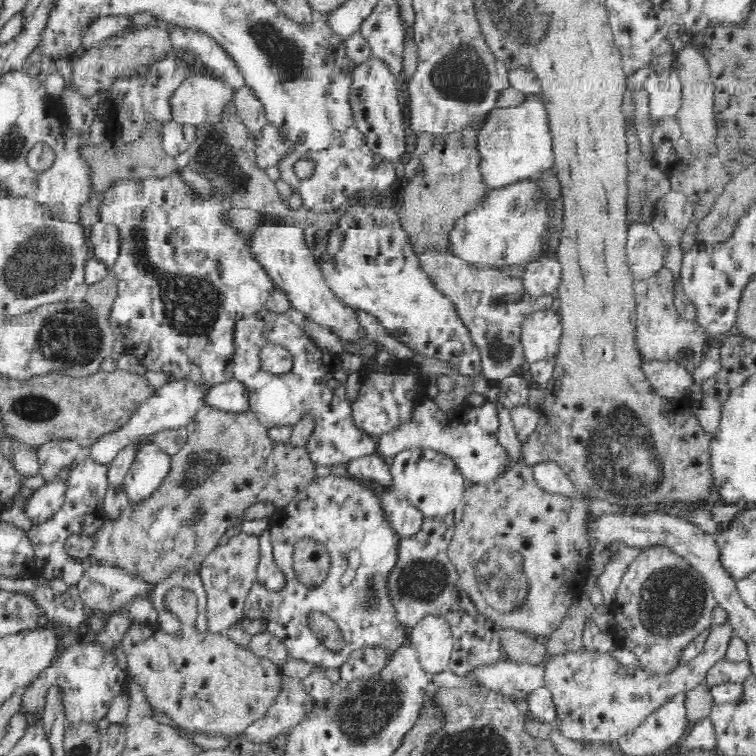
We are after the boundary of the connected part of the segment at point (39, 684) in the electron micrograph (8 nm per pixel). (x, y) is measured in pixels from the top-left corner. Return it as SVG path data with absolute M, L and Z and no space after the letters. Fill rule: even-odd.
M76 643L71 645L53 661L40 676L32 681L21 695L21 708L29 714L30 718L40 717L44 710L46 692L52 684L57 684L65 691L63 703L65 704L66 723L69 722L96 722L105 717L114 696L122 693L126 686L126 672L123 671L114 655L104 653L104 649L96 643Z

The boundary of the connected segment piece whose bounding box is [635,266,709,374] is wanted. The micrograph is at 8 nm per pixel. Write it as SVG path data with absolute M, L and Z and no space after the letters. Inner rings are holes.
M664 266L646 281L635 281L636 343L644 360L678 361L693 374L702 361L709 338L696 322L680 317L674 305L674 293L672 272Z

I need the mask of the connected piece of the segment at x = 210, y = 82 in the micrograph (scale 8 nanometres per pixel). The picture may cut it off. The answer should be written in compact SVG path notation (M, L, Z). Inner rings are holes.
M189 76L171 98L173 119L180 124L221 123L232 104L235 89L222 79Z

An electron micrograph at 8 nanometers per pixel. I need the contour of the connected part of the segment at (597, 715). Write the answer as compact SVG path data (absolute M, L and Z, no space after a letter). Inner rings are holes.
M730 621L716 626L708 633L704 648L696 658L685 665L678 665L673 671L663 676L644 670L640 666L624 667L612 657L609 651L588 652L582 648L576 652L567 652L565 655L546 656L544 687L550 690L554 704L557 706L557 720L554 725L559 727L564 736L572 740L615 744L621 736L636 730L636 727L640 726L643 720L652 714L652 711L662 706L672 694L688 692L698 684L704 683L704 678L710 668L718 661L726 659L729 642L734 635L734 627Z

